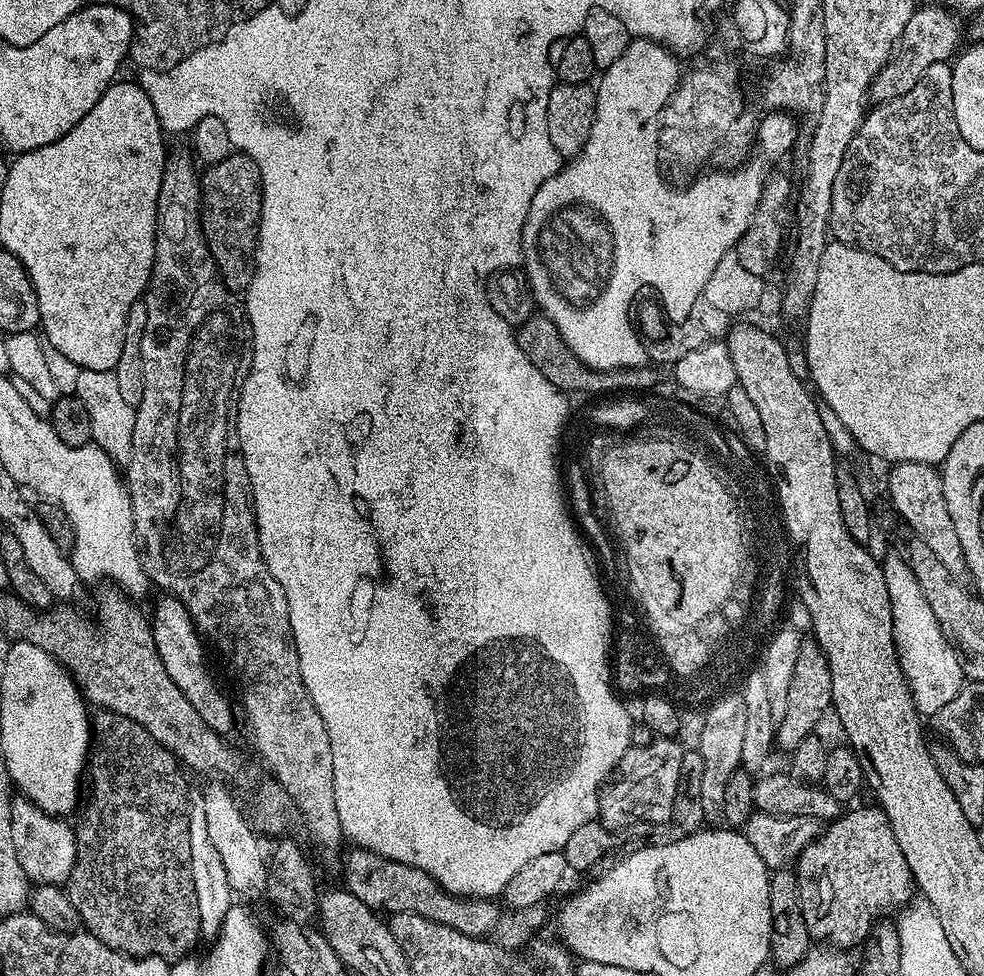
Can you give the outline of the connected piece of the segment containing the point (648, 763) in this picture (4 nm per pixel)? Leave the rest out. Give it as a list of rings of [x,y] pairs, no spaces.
[[[655,738],[649,745],[629,748],[616,767],[615,779],[607,785],[606,794],[600,797],[598,819],[601,824],[613,830],[625,830],[635,824],[667,825],[671,821],[674,790],[678,790],[678,769],[686,750],[680,742],[676,738]]]

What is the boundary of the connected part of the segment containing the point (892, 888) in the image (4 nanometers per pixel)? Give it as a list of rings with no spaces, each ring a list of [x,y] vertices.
[[[879,806],[871,807],[853,807],[848,810],[853,812],[845,811],[837,816],[821,831],[817,840],[800,851],[800,858],[795,861],[802,918],[806,918],[806,930],[812,935],[813,941],[850,950],[859,940],[859,944],[868,940],[879,912],[884,912],[887,908],[903,909],[913,899],[912,871],[910,866],[906,866],[898,838],[894,838],[894,830],[888,825],[884,811]]]

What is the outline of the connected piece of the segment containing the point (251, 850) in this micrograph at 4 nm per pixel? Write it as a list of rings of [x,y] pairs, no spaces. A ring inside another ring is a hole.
[[[212,782],[203,789],[206,802],[206,830],[222,858],[226,868],[226,878],[233,893],[240,896],[256,896],[268,887],[270,864],[264,861],[264,852],[260,849],[261,837],[253,832],[252,825],[244,819],[244,813],[237,797],[223,783]],[[232,795],[232,796],[231,796]]]

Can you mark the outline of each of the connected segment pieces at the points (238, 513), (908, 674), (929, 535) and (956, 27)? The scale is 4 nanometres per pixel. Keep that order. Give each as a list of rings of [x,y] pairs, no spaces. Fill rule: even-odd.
[[[187,151],[176,152],[167,157],[164,161],[164,173],[162,174],[162,186],[158,190],[158,210],[156,211],[156,245],[154,246],[154,266],[148,279],[147,289],[142,297],[146,306],[146,330],[142,338],[142,374],[144,375],[144,389],[142,390],[142,402],[136,407],[134,418],[134,442],[130,446],[130,458],[126,465],[126,483],[128,485],[128,497],[132,503],[132,525],[136,531],[134,540],[138,545],[138,551],[144,566],[144,575],[148,577],[153,585],[157,584],[161,593],[170,595],[175,600],[180,600],[182,606],[190,614],[196,631],[209,645],[212,644],[232,663],[236,676],[240,679],[240,688],[244,691],[244,697],[240,704],[244,707],[244,720],[248,723],[248,732],[252,735],[252,744],[256,747],[258,755],[264,759],[263,767],[276,781],[284,788],[289,801],[308,819],[308,832],[312,840],[324,851],[324,856],[332,860],[341,852],[346,844],[346,837],[342,830],[342,822],[338,822],[338,806],[334,803],[334,758],[330,754],[330,734],[326,734],[326,726],[314,706],[314,702],[308,696],[306,686],[302,682],[302,674],[298,666],[298,654],[296,644],[292,641],[292,627],[290,626],[290,614],[286,602],[286,590],[278,586],[278,578],[270,574],[266,562],[262,558],[262,550],[258,542],[258,530],[256,529],[256,513],[252,510],[250,489],[248,487],[248,475],[244,459],[240,453],[240,437],[238,435],[238,412],[234,405],[240,399],[240,388],[248,376],[250,367],[250,329],[246,323],[246,308],[238,301],[237,293],[230,291],[220,279],[216,263],[212,260],[210,250],[204,241],[204,235],[200,229],[200,176],[198,175],[198,164]]]
[[[892,554],[883,561],[882,567],[886,590],[890,590],[896,655],[900,657],[904,677],[912,689],[916,711],[930,718],[964,687],[966,677],[962,657],[942,626],[938,626],[938,618],[934,618],[934,610],[930,610],[930,602],[926,602],[926,594],[922,594],[922,586],[918,586],[907,559]]]
[[[906,462],[893,463],[888,472],[888,496],[892,499],[892,508],[916,531],[915,535],[923,540],[940,562],[953,574],[965,571],[962,546],[958,542],[958,530],[950,522],[950,510],[942,490],[939,471],[931,464]]]
[[[917,7],[910,22],[906,22],[906,30],[902,30],[902,38],[898,38],[890,58],[884,63],[882,70],[878,70],[872,83],[871,99],[883,102],[898,98],[906,94],[906,90],[910,90],[910,86],[914,86],[914,82],[918,82],[918,78],[922,78],[922,74],[930,70],[930,66],[951,61],[961,47],[960,20],[957,13],[946,8]]]

